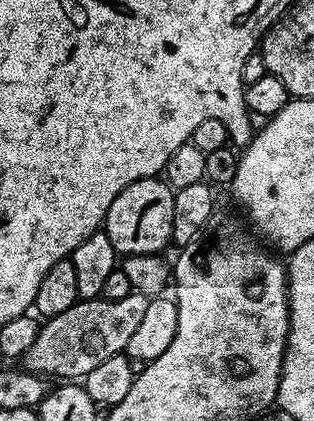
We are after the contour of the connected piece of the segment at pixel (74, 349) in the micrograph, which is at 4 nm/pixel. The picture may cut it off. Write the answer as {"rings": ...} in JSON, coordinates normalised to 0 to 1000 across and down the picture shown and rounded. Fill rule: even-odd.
{"rings":[[[420,691],[404,708],[373,713],[252,713],[239,727],[197,746],[153,753],[115,796],[108,819],[70,846],[70,872],[188,903],[258,903],[303,879],[331,850],[376,846],[398,836],[404,815],[430,793],[433,777],[459,753],[478,705]]]}

